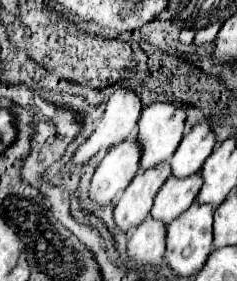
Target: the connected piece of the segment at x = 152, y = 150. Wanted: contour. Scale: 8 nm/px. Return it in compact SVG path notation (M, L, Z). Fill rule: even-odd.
M155 102L141 112L137 142L141 148L139 168L149 170L167 162L177 150L185 128L185 112L173 104Z

